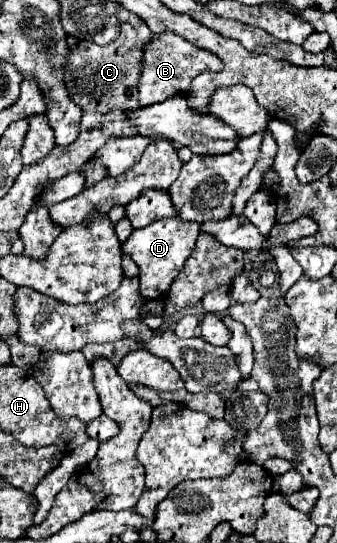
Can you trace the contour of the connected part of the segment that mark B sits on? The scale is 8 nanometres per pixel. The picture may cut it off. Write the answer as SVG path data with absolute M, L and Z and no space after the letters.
M174 33L154 35L150 45L144 47L142 77L140 77L140 85L138 85L140 105L152 105L152 103L164 101L164 99L168 99L172 95L186 95L188 87L190 87L190 81L204 69L220 71L222 69L222 61L216 55L194 47L186 39L176 37Z

